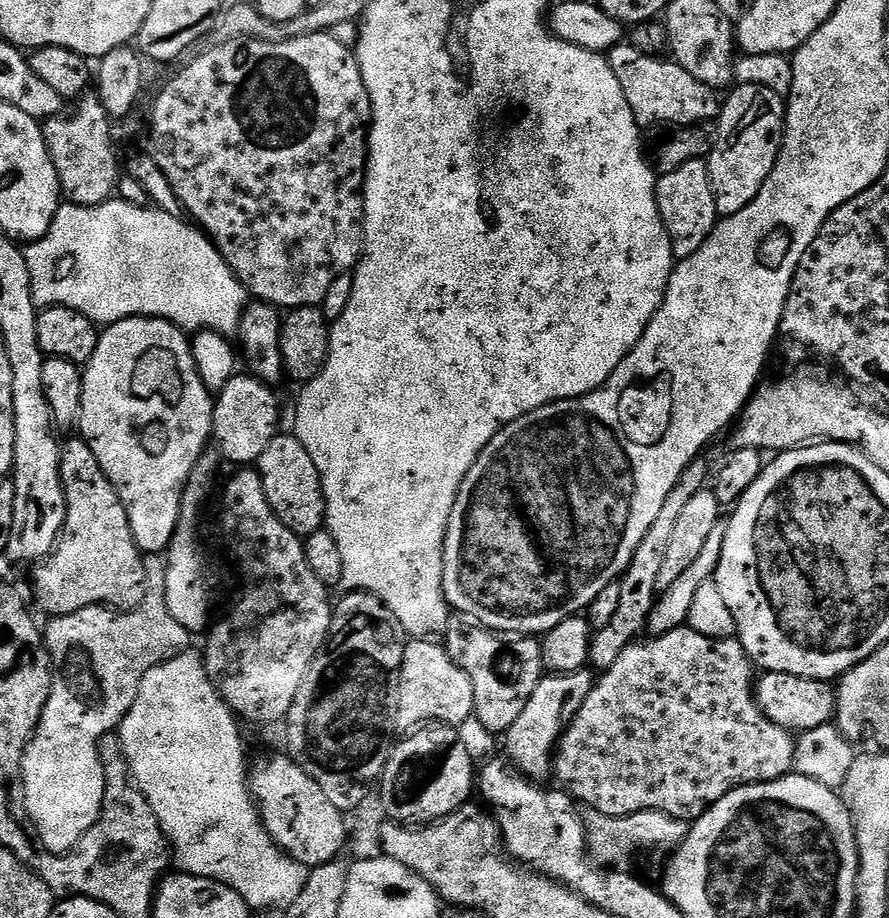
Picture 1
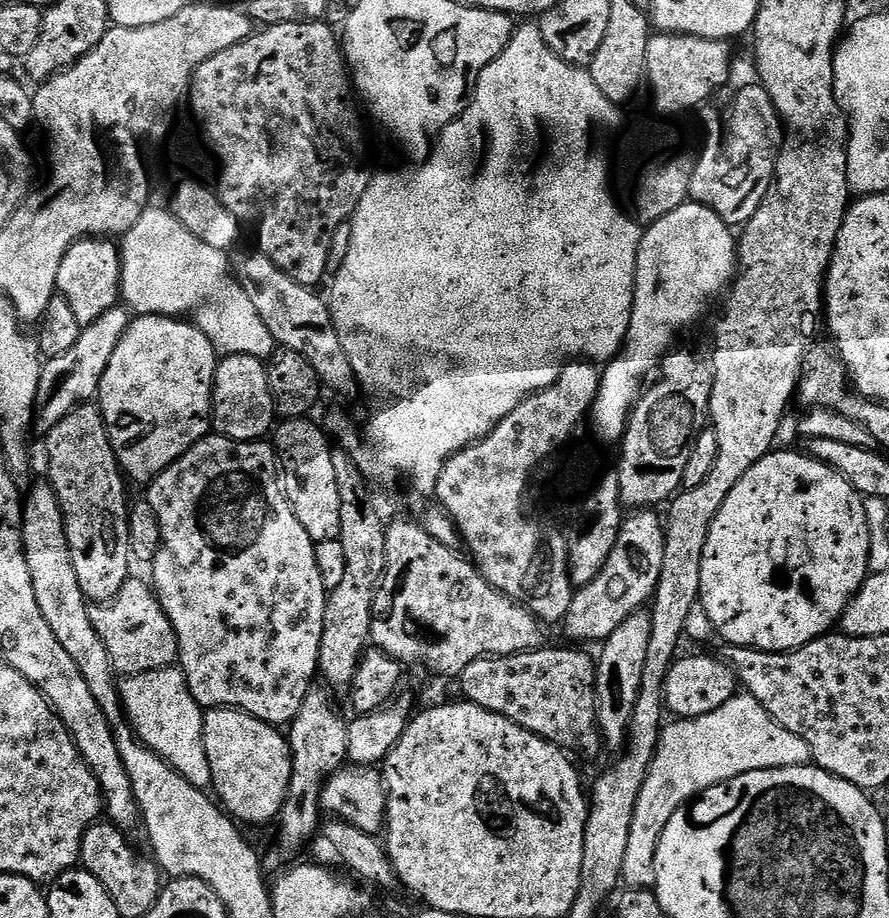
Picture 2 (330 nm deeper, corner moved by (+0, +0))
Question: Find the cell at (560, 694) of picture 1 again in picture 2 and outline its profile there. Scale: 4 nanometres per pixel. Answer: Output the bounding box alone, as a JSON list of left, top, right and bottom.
[562,510,664,646]

